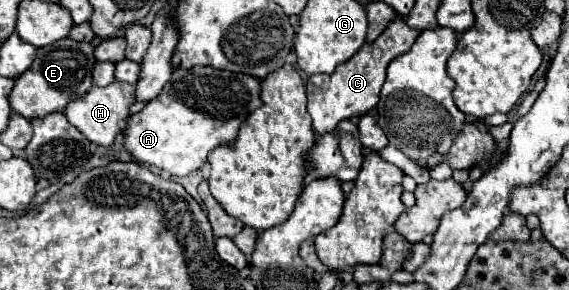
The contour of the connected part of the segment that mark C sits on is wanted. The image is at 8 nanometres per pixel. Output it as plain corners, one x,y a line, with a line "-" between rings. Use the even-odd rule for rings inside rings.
399,17
387,25
387,29
377,37
377,41
365,43
363,49
359,49
359,53
355,53
355,57
351,57
351,61
347,61
345,65
339,65
335,69
335,73
311,75
307,79
305,87
309,91
307,93
307,111
313,119
315,133
317,135
331,133
331,129
335,129
335,125
339,125
339,121
361,117
363,113
371,111
379,101
379,91
385,83
387,65
401,53
407,53
411,49
411,45
415,43
417,35
419,35
419,31
407,27
407,23

